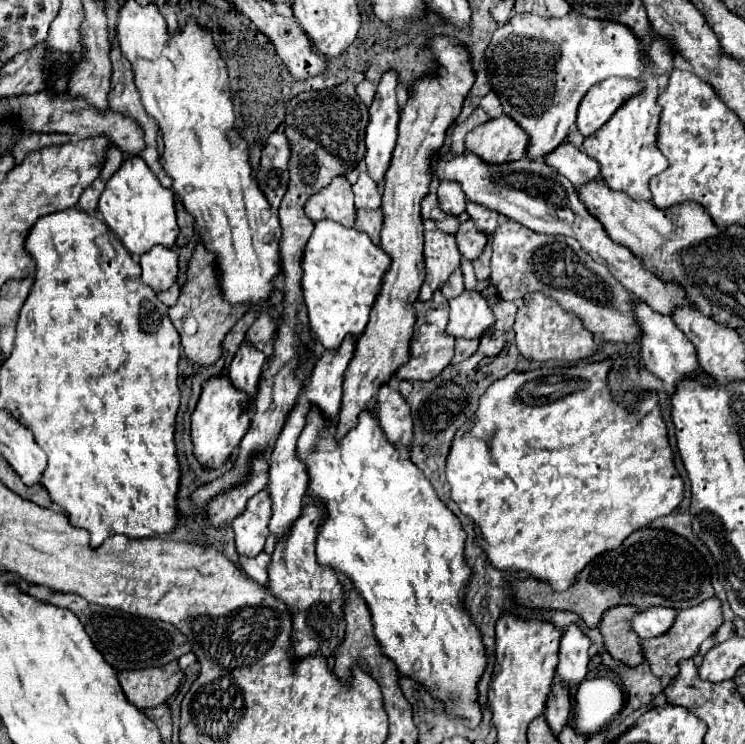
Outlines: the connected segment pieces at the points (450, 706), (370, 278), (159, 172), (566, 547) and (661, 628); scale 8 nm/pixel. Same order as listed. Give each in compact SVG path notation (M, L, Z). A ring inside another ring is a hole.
M313 406L297 442L297 456L309 474L307 494L323 502L327 512L319 524L317 562L343 572L353 582L371 610L375 636L383 654L397 664L397 670L425 684L433 696L445 700L447 712L467 716L469 728L475 728L481 722L477 680L485 668L485 648L479 630L463 610L463 594L471 576L463 558L467 534L459 518L439 500L423 472L409 458L401 458L397 448L387 442L373 410L361 412L357 426L341 440L335 438L335 428L337 420L329 420Z
M333 220L315 222L315 230L301 258L301 288L309 310L311 332L327 350L337 348L347 334L359 336L365 330L389 262L389 256L365 232L345 228Z
M113 42L113 50L111 50L111 62L113 62L113 76L111 76L111 94L109 94L109 104L115 112L135 120L139 124L139 128L145 134L145 148L139 152L139 156L147 162L147 166L151 168L151 172L159 178L159 182L167 188L171 188L171 180L167 178L167 174L161 168L159 162L159 152L157 152L157 124L143 112L143 104L139 98L139 92L135 88L133 82L133 72L131 66L127 64L127 60L121 56L117 44Z
M605 360L605 362L579 362L573 366L541 366L537 370L511 372L505 378L495 380L487 388L487 392L479 400L477 412L457 430L451 444L451 452L447 456L445 474L451 486L451 498L457 502L459 510L473 520L479 532L475 544L485 552L489 566L499 570L513 570L513 568L525 570L535 580L549 582L555 592L563 592L563 588L567 588L567 584L571 584L571 580L575 580L575 576L585 568L585 564L591 562L597 554L617 548L631 532L649 526L653 520L669 514L683 500L685 486L673 464L667 426L661 418L655 392L645 394L645 402L637 408L637 412L627 412L627 408L623 408L613 400L609 386L605 384L609 368L611 362Z
M649 606L649 608L639 610L631 618L631 626L635 628L635 632L641 640L647 640L651 636L661 636L663 632L667 632L667 628L671 628L675 616L677 616L675 608Z

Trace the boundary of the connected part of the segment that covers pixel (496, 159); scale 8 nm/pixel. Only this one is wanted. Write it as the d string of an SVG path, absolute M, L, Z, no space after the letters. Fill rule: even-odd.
M505 114L465 136L465 152L477 154L487 164L515 162L525 156L523 148L527 148L527 134Z

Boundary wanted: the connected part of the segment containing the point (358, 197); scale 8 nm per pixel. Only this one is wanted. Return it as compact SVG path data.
M367 172L359 174L359 180L353 184L353 192L355 192L355 208L365 210L381 208L381 192L377 184L367 176Z

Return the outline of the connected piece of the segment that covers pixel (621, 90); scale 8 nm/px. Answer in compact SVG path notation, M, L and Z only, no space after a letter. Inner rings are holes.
M607 78L591 92L587 92L579 104L577 112L577 130L581 136L589 136L595 130L599 130L611 114L623 104L623 100L631 94L637 94L641 84L637 80L625 80L625 78Z

